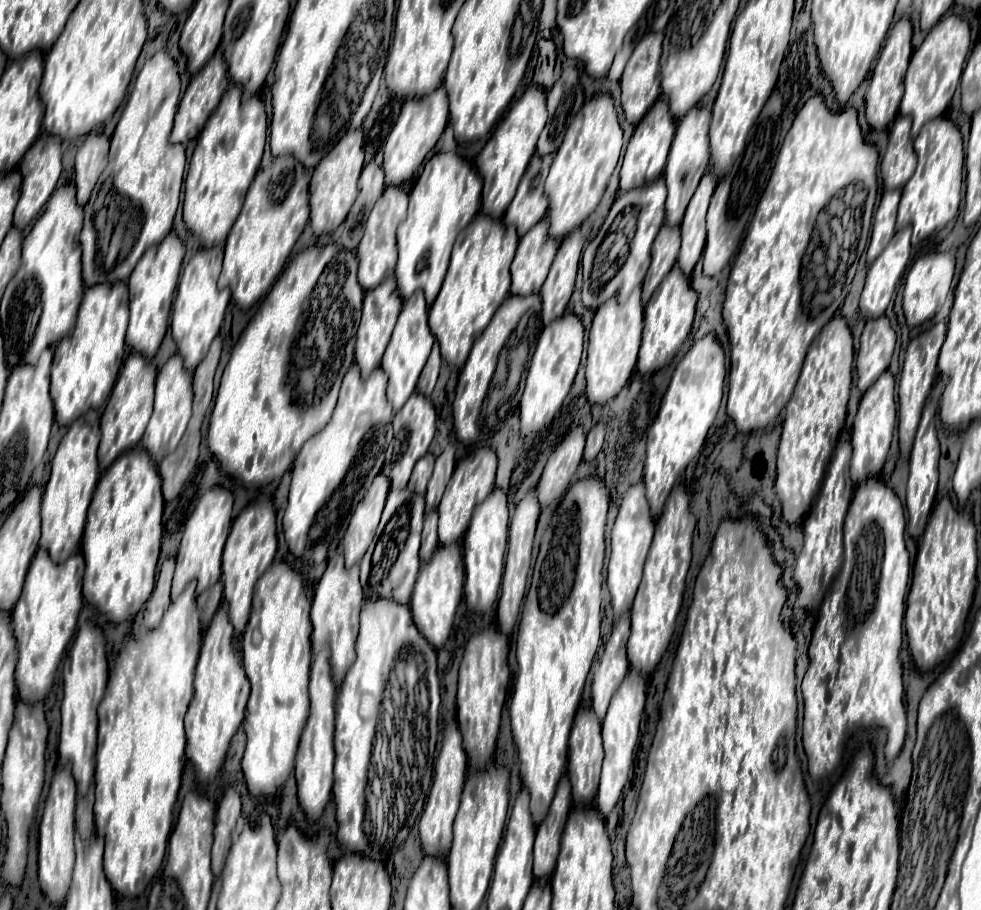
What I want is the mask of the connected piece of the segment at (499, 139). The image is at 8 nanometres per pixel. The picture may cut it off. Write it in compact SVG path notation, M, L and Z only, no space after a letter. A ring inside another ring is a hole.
M529 86L519 100L511 104L507 114L501 118L493 136L485 144L485 148L477 154L475 164L479 174L483 176L483 212L491 218L501 218L505 208L515 196L519 180L527 168L527 162L535 150L537 138L547 122L547 104L545 104L545 90L541 86Z

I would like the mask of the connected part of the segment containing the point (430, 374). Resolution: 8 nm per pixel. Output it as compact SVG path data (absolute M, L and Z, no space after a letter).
M435 344L431 354L429 354L429 360L419 376L419 384L417 384L417 390L425 396L429 396L433 392L433 386L435 386L435 380L439 376L439 366L441 366L441 356L439 356L439 346Z

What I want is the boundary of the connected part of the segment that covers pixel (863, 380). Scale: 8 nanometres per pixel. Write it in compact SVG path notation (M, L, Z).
M881 316L881 320L867 320L855 362L857 388L861 392L865 392L879 378L879 374L887 370L895 350L895 340L897 336L887 316Z

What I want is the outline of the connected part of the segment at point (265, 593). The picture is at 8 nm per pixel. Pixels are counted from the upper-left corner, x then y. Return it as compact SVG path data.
M273 562L255 586L249 624L241 640L243 666L251 682L251 696L247 702L247 718L245 718L247 746L241 770L251 794L275 796L275 792L281 790L289 772L295 766L299 736L309 714L307 684L309 684L309 666L311 666L311 622L309 622L311 600L307 598L307 588L303 578L305 576L301 572L289 568L285 562Z

